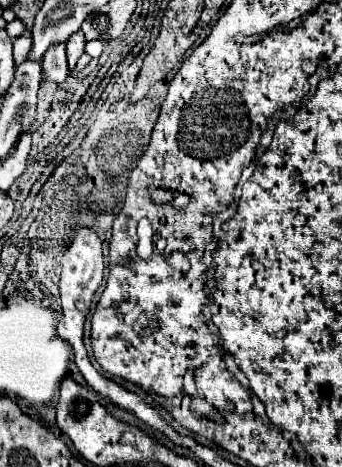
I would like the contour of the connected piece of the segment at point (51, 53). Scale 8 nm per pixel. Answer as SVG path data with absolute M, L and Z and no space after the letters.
M57 43L51 49L47 49L47 53L41 59L41 73L47 81L51 83L63 83L69 75L69 67L67 67L67 57L65 57L65 45Z

